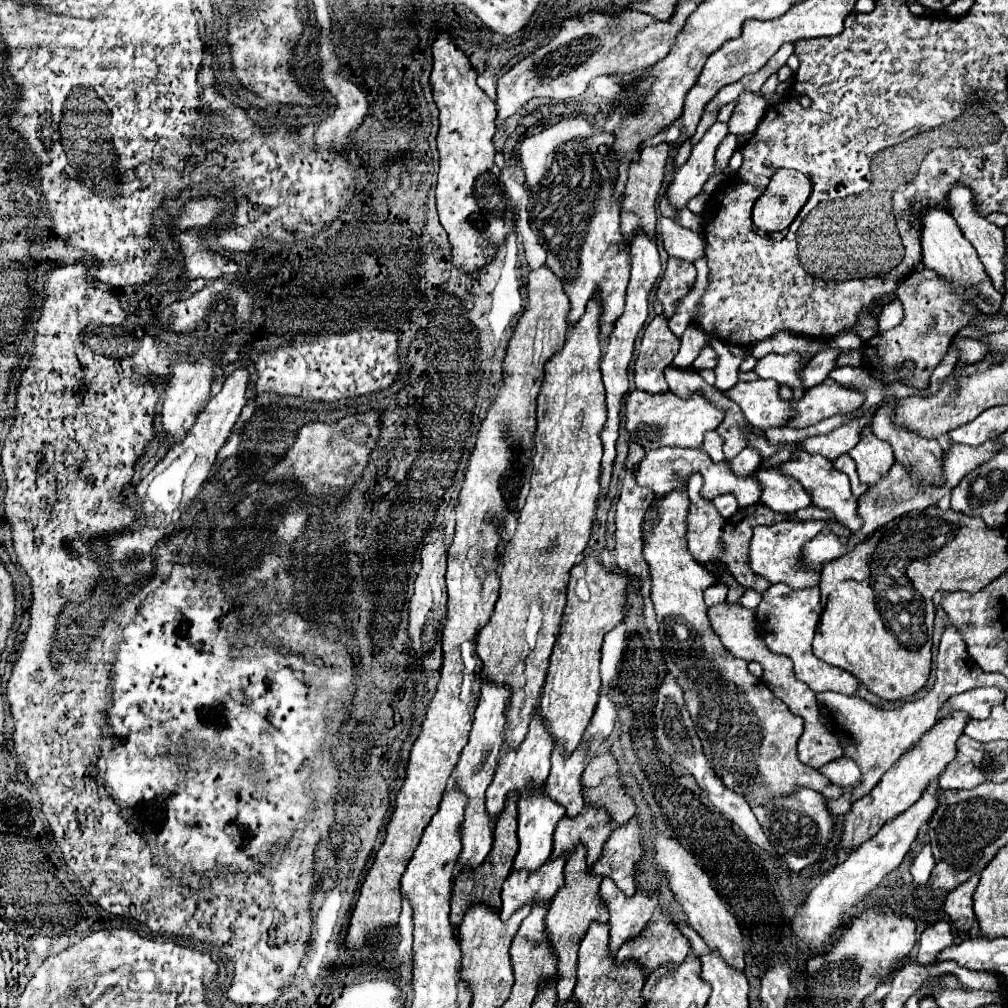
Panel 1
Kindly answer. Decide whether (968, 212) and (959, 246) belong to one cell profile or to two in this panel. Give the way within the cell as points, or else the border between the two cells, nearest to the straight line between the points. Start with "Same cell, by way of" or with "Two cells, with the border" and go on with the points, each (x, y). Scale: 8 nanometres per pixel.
Two cells, with the border (947, 208), (949, 214), (955, 219), (955, 222), (961, 229), (963, 236), (968, 238), (971, 244), (973, 244), (973, 248), (977, 251), (982, 263)

